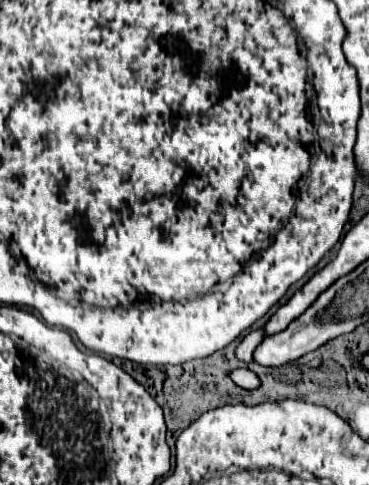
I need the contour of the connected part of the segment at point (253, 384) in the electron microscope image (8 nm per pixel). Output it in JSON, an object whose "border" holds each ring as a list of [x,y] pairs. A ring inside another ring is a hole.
{"border":[[[244,367],[242,369],[234,369],[228,375],[238,387],[244,387],[244,389],[256,389],[260,385],[260,379],[250,369],[244,369]]]}

